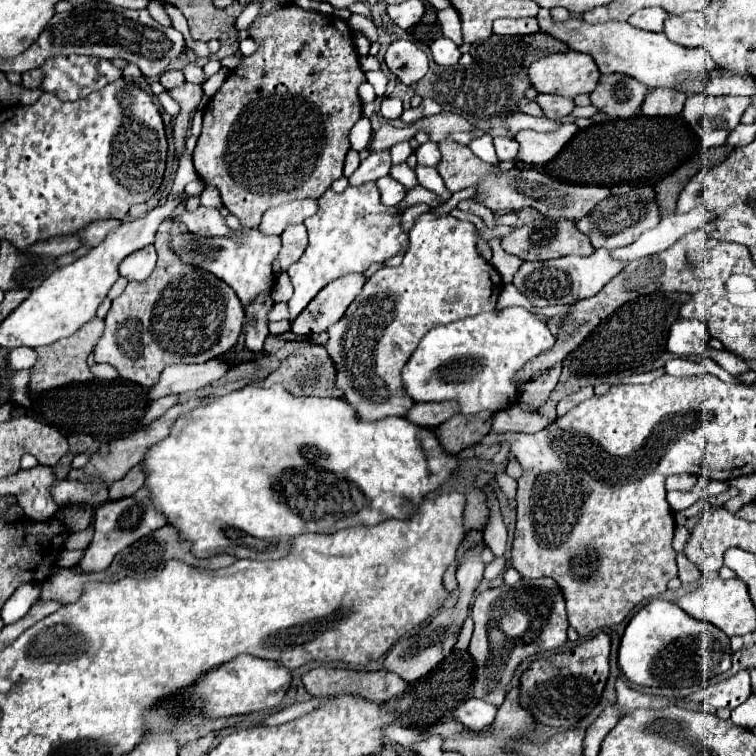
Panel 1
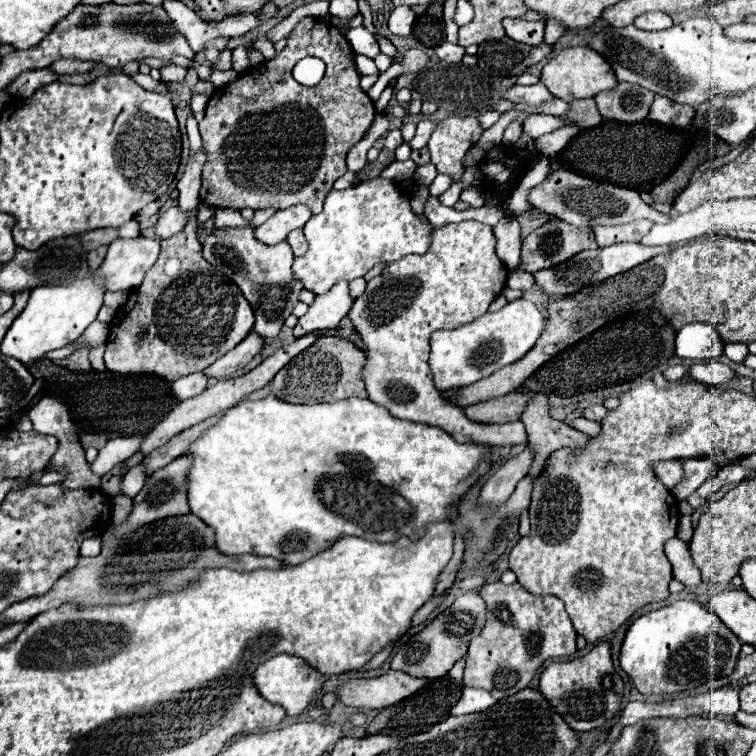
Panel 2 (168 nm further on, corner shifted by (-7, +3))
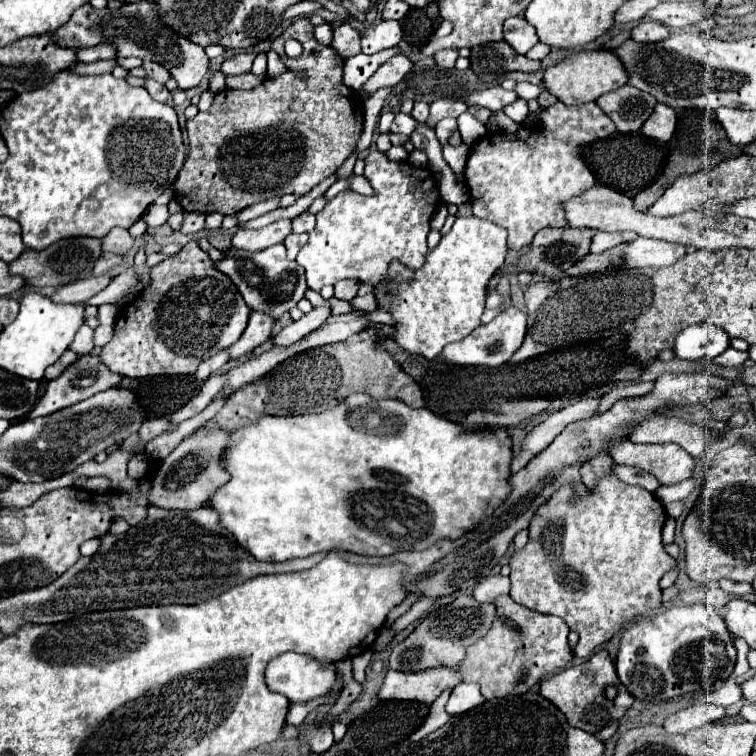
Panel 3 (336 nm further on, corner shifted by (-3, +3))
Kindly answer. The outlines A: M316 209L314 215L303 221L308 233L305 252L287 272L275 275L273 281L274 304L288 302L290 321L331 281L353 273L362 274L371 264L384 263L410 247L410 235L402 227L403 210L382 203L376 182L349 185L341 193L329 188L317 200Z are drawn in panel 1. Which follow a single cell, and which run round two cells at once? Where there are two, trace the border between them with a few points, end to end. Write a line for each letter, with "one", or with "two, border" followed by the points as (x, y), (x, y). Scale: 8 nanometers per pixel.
A: two, border (286, 272), (293, 290), (288, 302)

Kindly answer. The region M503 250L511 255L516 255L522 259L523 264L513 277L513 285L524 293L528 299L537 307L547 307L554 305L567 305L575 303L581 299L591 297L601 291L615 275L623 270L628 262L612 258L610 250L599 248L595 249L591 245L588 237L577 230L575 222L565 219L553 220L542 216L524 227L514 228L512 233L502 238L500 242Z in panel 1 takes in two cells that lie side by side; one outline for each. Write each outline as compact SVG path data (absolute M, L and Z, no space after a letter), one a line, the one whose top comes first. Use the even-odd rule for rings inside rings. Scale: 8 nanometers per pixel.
M544 216L524 227L514 228L512 233L502 238L500 244L506 253L516 255L523 262L542 262L567 255L588 256L595 251L588 237L577 230L575 222Z
M595 249L592 255L567 255L542 262L523 262L513 277L513 285L537 307L567 305L591 297L601 291L628 262L612 258L610 250Z

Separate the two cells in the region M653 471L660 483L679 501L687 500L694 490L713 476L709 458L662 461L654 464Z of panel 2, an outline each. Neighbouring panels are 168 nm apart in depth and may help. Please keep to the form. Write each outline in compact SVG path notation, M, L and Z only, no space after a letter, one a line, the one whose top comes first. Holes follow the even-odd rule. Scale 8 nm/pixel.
M688 458L681 461L684 468L684 479L675 488L672 494L679 501L687 500L698 487L702 486L712 475L712 460L709 458Z
M667 460L654 464L653 471L657 479L664 484L665 488L672 491L672 488L684 479L684 468L679 460Z

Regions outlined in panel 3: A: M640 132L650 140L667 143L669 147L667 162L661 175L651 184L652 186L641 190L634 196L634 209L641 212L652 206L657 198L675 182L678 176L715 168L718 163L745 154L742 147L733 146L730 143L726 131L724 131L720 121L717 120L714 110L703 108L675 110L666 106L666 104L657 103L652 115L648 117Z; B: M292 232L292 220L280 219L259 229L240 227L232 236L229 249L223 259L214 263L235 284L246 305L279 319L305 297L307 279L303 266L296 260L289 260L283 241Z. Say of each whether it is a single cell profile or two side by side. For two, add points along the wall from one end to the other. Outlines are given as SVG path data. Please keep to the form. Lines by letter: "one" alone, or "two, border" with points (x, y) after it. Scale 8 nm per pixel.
A: two, border (677, 110), (674, 132), (668, 143)
B: two, border (282, 243), (275, 243), (258, 251), (242, 249), (232, 251), (229, 249)

